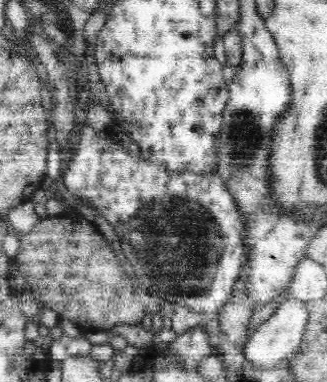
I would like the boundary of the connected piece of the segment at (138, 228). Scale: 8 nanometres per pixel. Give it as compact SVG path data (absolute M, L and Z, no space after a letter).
M87 123L81 127L77 148L68 153L63 163L62 178L67 191L85 204L91 203L94 211L109 221L134 275L141 279L151 295L165 299L166 304L160 310L162 319L172 319L177 306L215 315L231 299L234 283L243 273L243 264L247 260L244 212L228 190L223 176L215 171L207 174L167 171L145 158L127 154L127 151L119 150L117 143L111 143L111 139L99 138L97 130Z

